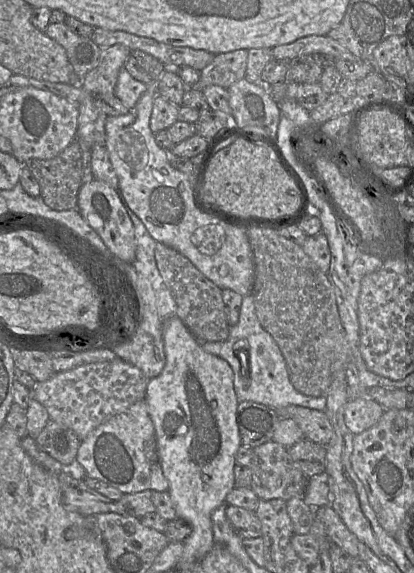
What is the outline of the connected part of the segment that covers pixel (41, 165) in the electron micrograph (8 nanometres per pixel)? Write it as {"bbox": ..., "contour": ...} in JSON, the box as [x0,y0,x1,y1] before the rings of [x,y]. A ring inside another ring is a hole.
{"bbox":[22,139,82,211],"contour":[[[74,139],[51,159],[31,159],[22,164],[37,180],[44,203],[56,211],[77,209],[81,187],[82,155]]]}

